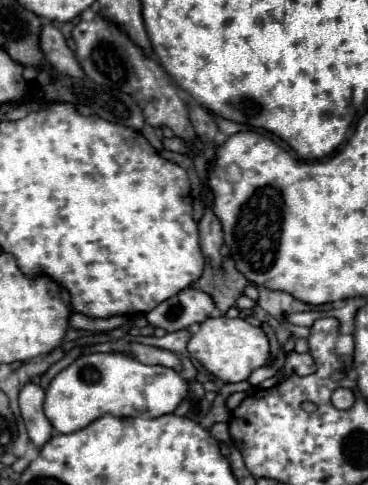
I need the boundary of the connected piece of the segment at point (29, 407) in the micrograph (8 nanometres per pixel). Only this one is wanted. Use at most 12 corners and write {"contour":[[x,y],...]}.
{"contour":[[32,382],[20,390],[20,412],[30,444],[52,438],[44,390]]}

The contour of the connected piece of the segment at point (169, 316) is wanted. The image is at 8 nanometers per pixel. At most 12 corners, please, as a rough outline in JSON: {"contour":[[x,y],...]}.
{"contour":[[186,288],[146,318],[176,332],[204,322],[214,302]]}

